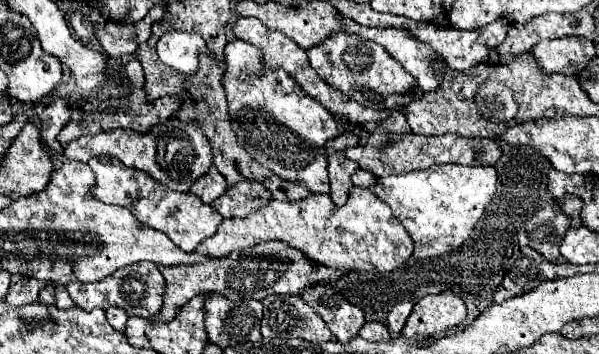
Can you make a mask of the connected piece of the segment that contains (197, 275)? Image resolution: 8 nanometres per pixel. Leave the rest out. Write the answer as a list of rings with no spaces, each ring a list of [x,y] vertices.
[[[264,242],[252,246],[248,250],[230,254],[228,258],[208,258],[208,262],[200,266],[160,266],[160,272],[166,280],[166,292],[162,294],[162,308],[150,316],[148,320],[154,322],[168,322],[172,320],[178,310],[190,302],[198,294],[222,294],[228,300],[236,298],[256,298],[262,300],[270,294],[298,294],[300,288],[312,286],[320,280],[336,280],[340,278],[338,270],[316,266],[308,262],[302,254],[288,250],[288,246],[278,246],[278,242]]]

